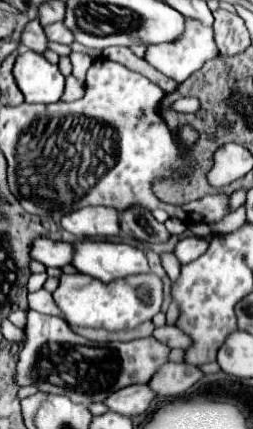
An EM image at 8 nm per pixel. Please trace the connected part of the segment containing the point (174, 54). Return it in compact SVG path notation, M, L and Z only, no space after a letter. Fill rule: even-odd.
M188 17L185 20L185 37L171 45L151 45L145 53L145 61L167 77L177 79L177 83L183 83L189 75L199 71L209 59L215 59L219 54L213 29L199 25L199 21Z

